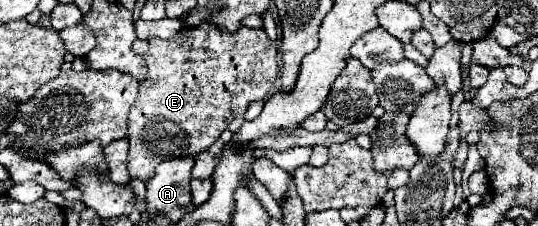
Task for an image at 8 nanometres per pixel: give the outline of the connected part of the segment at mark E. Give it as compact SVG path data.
M201 24L195 28L181 28L173 38L151 38L149 50L143 54L149 68L149 78L141 82L139 98L129 112L129 158L127 170L131 178L147 182L155 174L155 166L173 158L197 158L205 148L219 140L229 122L237 116L245 116L247 106L253 100L265 100L275 88L279 64L277 46L265 34L265 30L241 28L237 34L225 34L215 26Z

